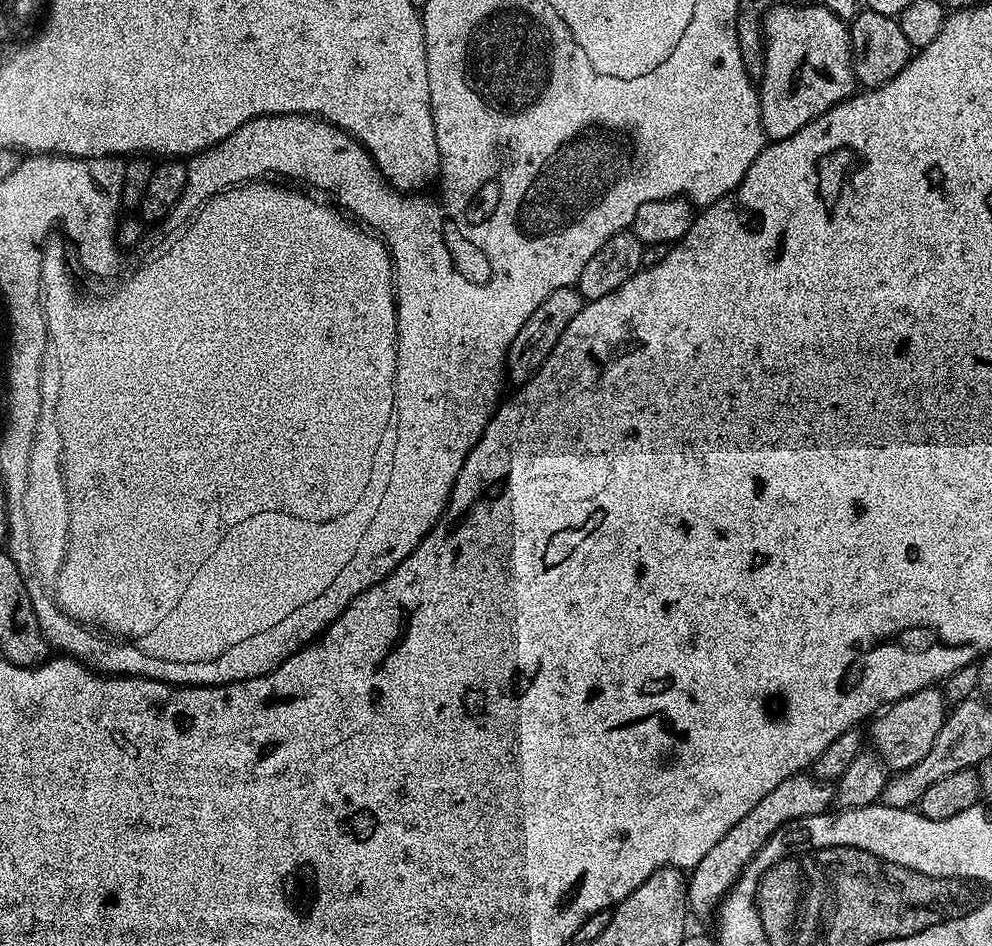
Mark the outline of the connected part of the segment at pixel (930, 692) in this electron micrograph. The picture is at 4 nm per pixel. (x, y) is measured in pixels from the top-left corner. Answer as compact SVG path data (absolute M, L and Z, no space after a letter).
M939 687L923 688L896 704L889 704L871 721L871 743L872 740L876 743L875 751L893 773L903 772L930 754L930 746L934 746L938 730L942 730L944 725L944 704L946 705L946 697Z

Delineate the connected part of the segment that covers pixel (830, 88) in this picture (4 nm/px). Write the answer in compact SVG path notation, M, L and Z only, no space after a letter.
M777 2L764 13L764 71L758 80L760 109L764 135L769 141L785 140L826 110L842 103L857 91L856 75L852 69L852 34L849 25L825 8L823 3L784 4Z

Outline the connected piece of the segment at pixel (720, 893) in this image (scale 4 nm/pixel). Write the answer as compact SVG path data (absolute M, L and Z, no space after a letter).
M801 774L786 778L786 782L779 784L775 790L770 790L734 830L722 838L722 842L707 852L706 858L698 862L691 869L688 885L688 907L691 915L708 916L717 911L724 895L734 887L736 879L746 870L746 866L762 850L762 846L769 840L779 828L784 828L794 820L801 820L807 816L817 816L829 811L834 804L834 788L831 783L818 780L811 774Z

